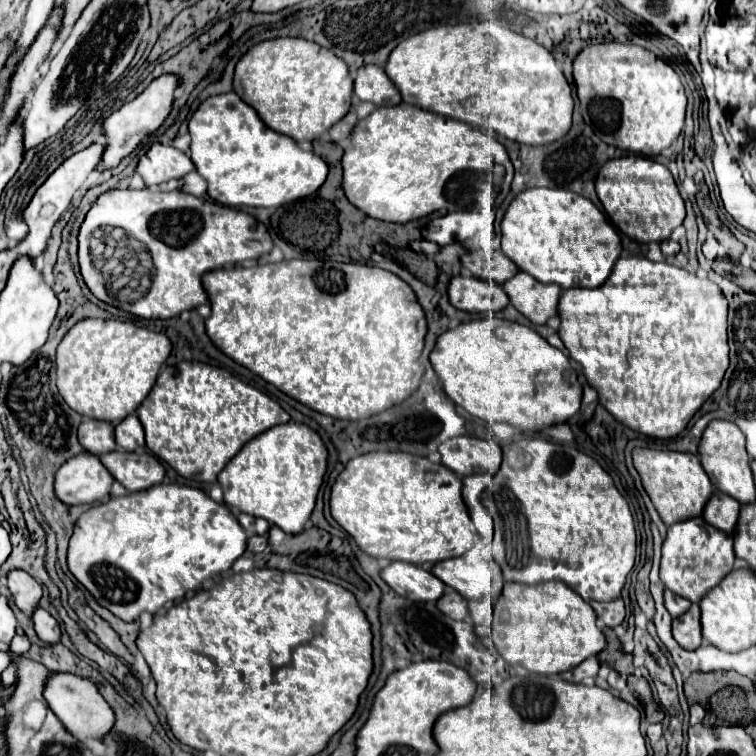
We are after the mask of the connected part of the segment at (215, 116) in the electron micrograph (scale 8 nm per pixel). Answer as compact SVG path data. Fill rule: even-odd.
M226 92L218 96L210 96L204 100L198 110L192 114L188 122L188 130L192 136L190 158L196 166L196 172L208 182L206 194L224 206L256 206L256 208L278 208L282 204L300 200L304 196L314 194L314 186L322 186L328 174L326 162L314 152L300 150L296 142L288 136L282 136L258 118L256 110L240 100L238 94Z

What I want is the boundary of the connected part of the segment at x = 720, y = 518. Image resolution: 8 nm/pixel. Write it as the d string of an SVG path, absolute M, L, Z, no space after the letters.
M714 490L710 500L704 506L702 516L706 518L706 522L710 522L710 526L714 526L726 534L732 534L736 520L738 520L738 510L740 510L738 500L734 500L732 496L728 496L720 490Z

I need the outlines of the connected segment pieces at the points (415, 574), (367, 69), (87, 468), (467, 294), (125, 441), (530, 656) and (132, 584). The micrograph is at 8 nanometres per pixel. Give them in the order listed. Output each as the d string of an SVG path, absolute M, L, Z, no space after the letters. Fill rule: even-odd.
M376 559L381 564L382 580L404 598L410 598L414 602L428 602L428 600L436 602L442 596L444 584L428 570L400 560Z
M362 66L354 80L354 94L360 100L374 102L376 106L394 106L400 104L400 94L396 86L386 76L380 66Z
M82 452L58 468L54 492L58 494L58 500L68 506L92 504L108 494L112 482L114 478L102 466L98 456Z
M454 276L448 284L448 298L464 312L500 312L508 304L502 286L474 276Z
M130 414L120 424L116 424L114 436L116 436L116 444L122 450L134 452L136 448L144 448L144 430L136 414Z
M556 580L534 586L506 582L502 594L494 600L492 640L498 654L510 666L520 664L536 674L558 674L572 670L606 646L606 638L596 626L592 606L564 582Z
M156 484L142 492L110 498L106 504L92 506L84 512L70 538L68 570L100 606L108 608L124 622L134 622L142 612L154 614L166 602L182 598L188 590L200 588L206 578L230 570L244 550L246 534L226 504L214 502L198 488Z

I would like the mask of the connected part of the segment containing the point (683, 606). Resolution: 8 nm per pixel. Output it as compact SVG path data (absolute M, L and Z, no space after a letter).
M664 590L664 606L670 612L670 616L676 618L676 616L684 614L692 606L692 602L682 598L682 596L678 596L678 594L674 594L672 590Z

